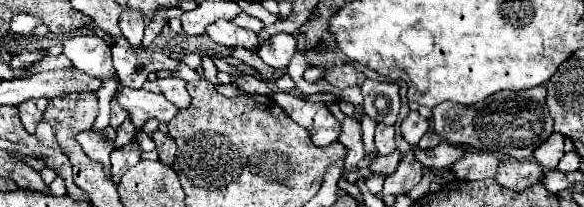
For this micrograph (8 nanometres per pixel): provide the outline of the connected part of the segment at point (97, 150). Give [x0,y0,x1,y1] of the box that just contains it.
[77,126,117,174]

